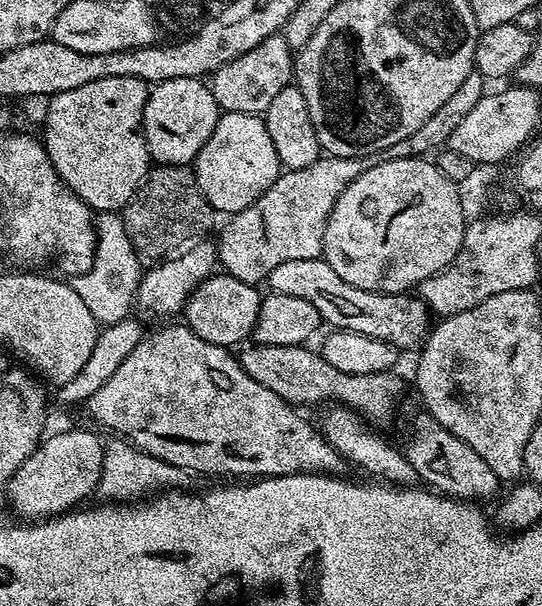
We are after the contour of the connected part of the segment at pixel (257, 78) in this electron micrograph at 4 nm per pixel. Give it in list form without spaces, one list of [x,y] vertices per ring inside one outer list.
[[[277,33],[266,37],[262,45],[254,45],[250,53],[242,53],[242,57],[234,57],[234,61],[226,61],[226,65],[212,72],[210,86],[214,93],[214,101],[221,112],[263,116],[270,101],[274,101],[274,96],[289,87],[293,79],[294,49],[286,41],[283,33]]]

